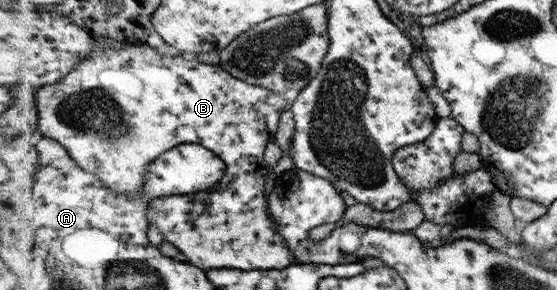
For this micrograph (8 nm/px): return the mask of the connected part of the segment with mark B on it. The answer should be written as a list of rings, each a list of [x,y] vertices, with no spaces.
[[[130,43],[123,49],[95,49],[91,56],[75,68],[63,81],[55,85],[46,85],[39,89],[37,94],[38,106],[40,111],[39,127],[43,135],[52,137],[62,144],[72,153],[73,159],[79,162],[83,169],[96,173],[110,188],[113,188],[121,195],[140,196],[144,192],[144,185],[148,179],[148,169],[151,168],[153,161],[170,149],[179,147],[183,144],[204,145],[207,149],[212,149],[220,155],[228,165],[226,176],[214,188],[203,190],[196,194],[187,195],[164,195],[155,198],[149,208],[149,219],[152,225],[161,229],[166,235],[166,239],[180,247],[185,253],[188,261],[197,267],[205,269],[243,269],[243,270],[269,270],[284,269],[294,264],[296,257],[292,249],[289,249],[288,242],[280,234],[278,225],[269,211],[269,196],[265,193],[267,183],[269,183],[269,168],[267,164],[266,151],[278,131],[280,117],[287,107],[287,102],[279,93],[267,89],[262,85],[251,85],[248,81],[235,77],[229,70],[222,66],[207,65],[201,63],[194,55],[180,53],[176,50],[167,49],[163,51],[149,44]]]

